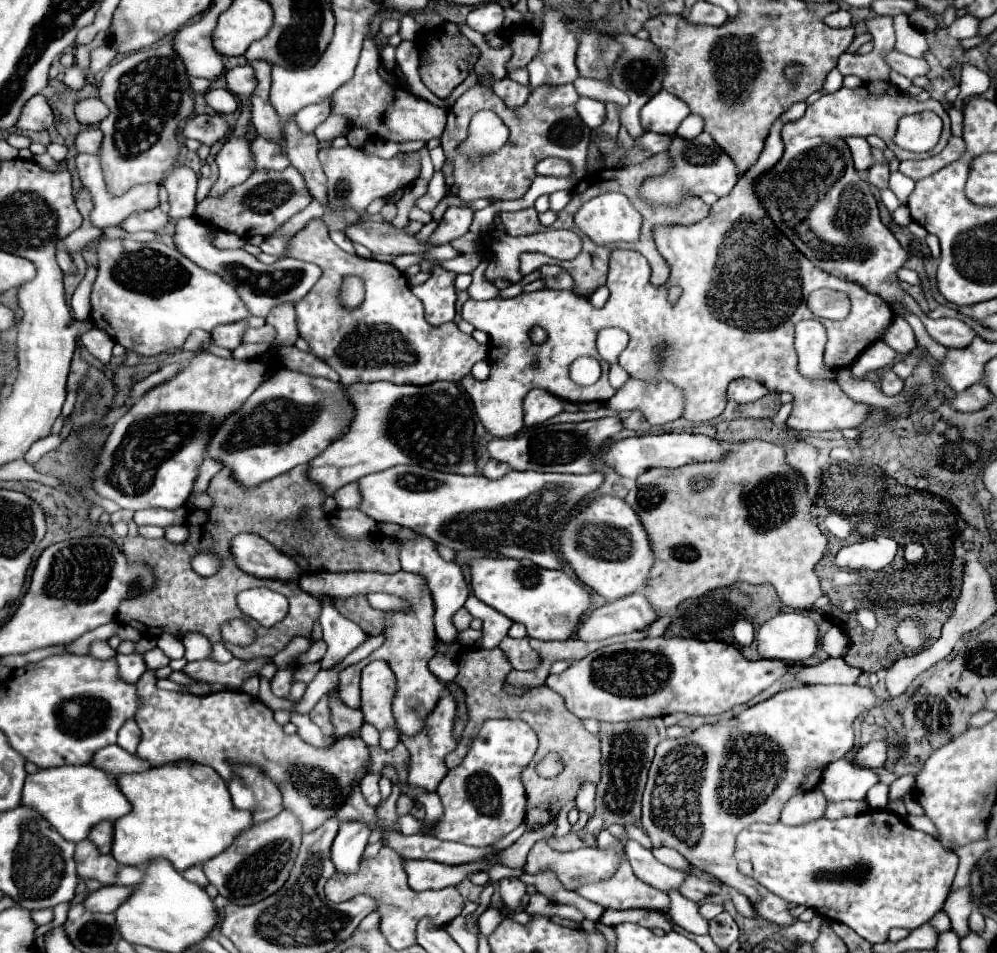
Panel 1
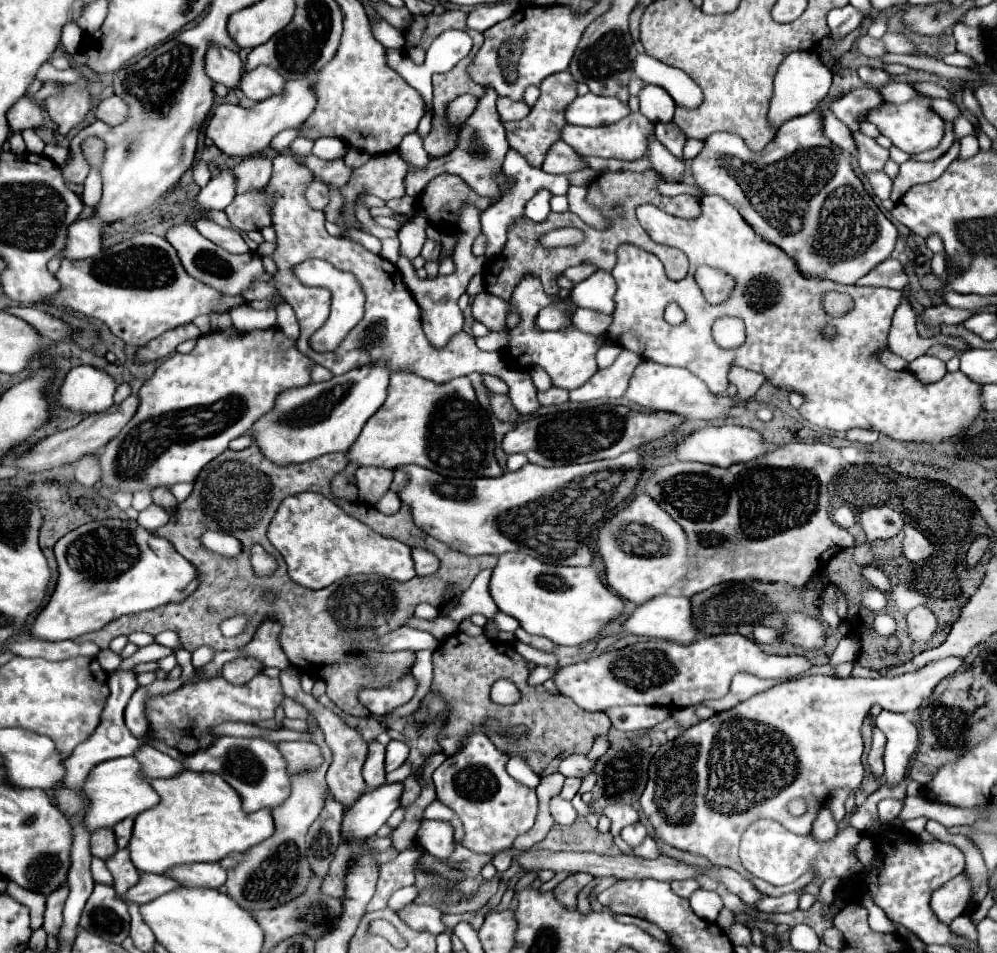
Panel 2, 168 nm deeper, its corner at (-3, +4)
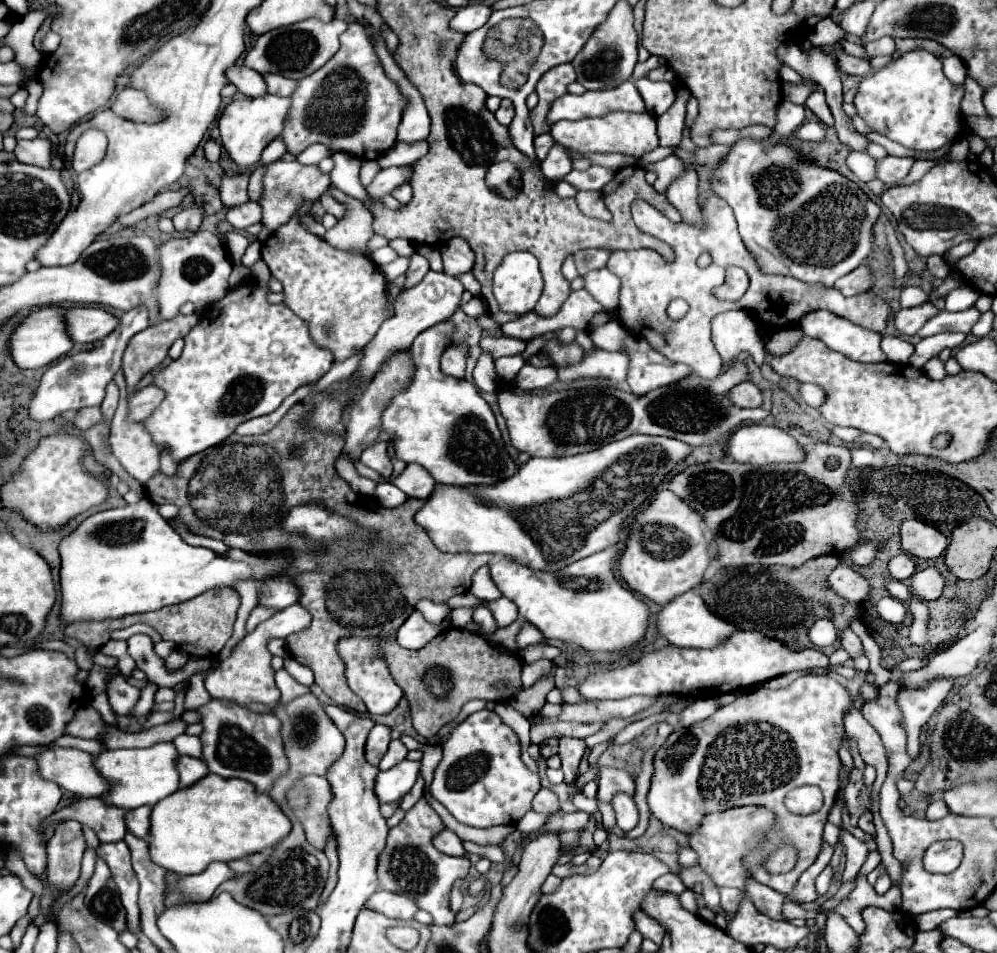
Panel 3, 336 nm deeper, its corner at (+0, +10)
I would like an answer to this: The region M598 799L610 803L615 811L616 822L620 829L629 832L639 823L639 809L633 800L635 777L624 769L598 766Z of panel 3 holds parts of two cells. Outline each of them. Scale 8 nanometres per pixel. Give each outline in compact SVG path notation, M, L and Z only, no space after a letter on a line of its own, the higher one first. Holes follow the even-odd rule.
M598 766L597 770L597 781L599 785L597 797L599 800L601 799L606 803L611 803L611 799L613 799L617 792L628 793L631 796L634 795L636 791L634 775L629 774L622 768L618 769L613 766Z
M617 792L613 799L611 799L611 805L615 811L617 818L616 822L620 829L624 832L629 832L637 827L639 823L639 809L635 805L633 796L628 793Z

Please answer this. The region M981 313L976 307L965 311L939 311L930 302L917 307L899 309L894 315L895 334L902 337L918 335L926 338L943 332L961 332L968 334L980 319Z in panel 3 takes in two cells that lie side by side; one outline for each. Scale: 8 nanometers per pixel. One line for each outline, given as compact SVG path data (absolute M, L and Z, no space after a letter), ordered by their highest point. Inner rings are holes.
M930 302L917 307L899 309L894 315L895 334L902 337L914 336L925 322L939 313L937 307Z
M970 307L969 309L965 309L965 311L957 312L941 310L930 321L925 322L916 335L919 338L926 338L943 332L961 332L968 334L972 330L973 325L980 319L979 317L981 317L981 313L976 307Z

